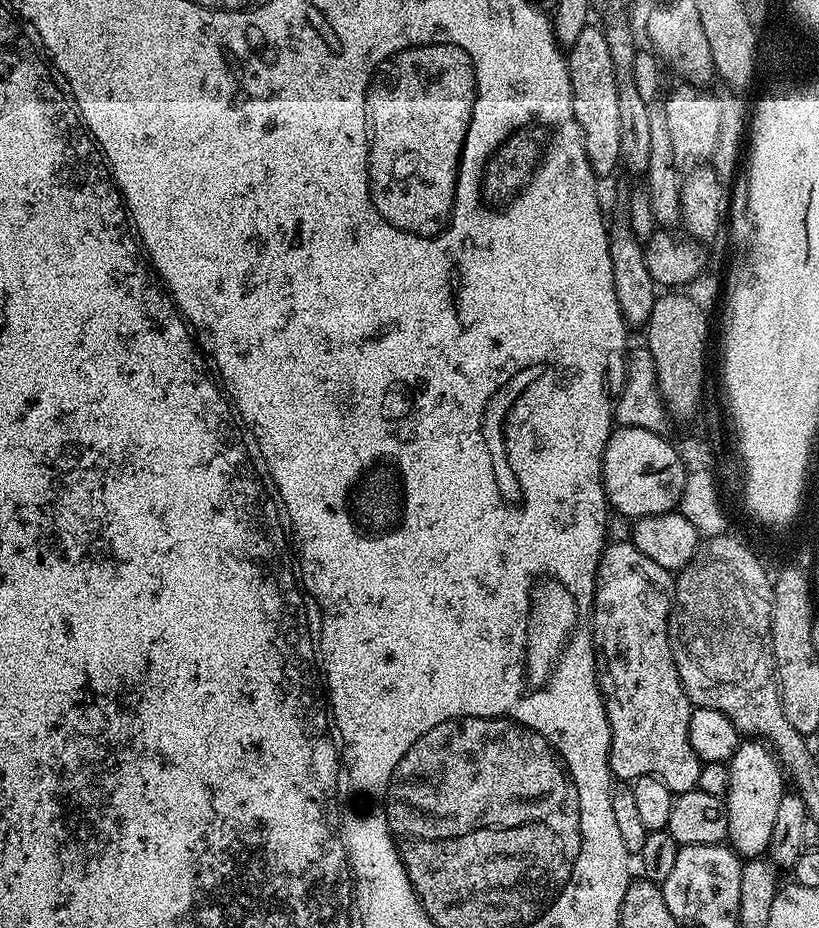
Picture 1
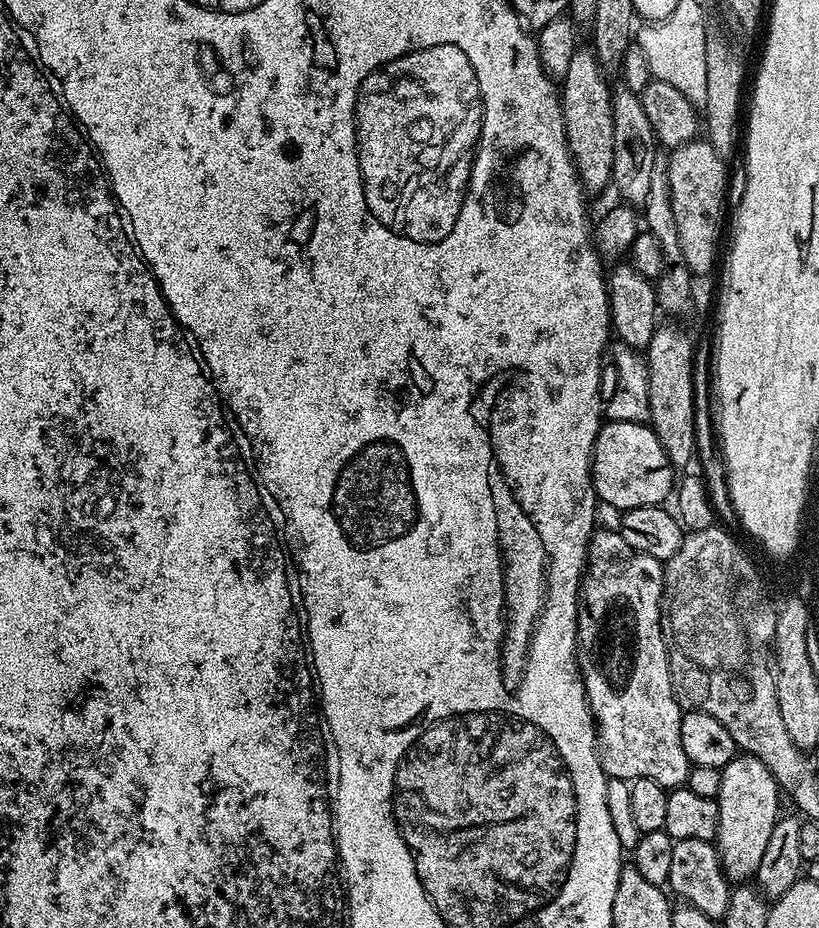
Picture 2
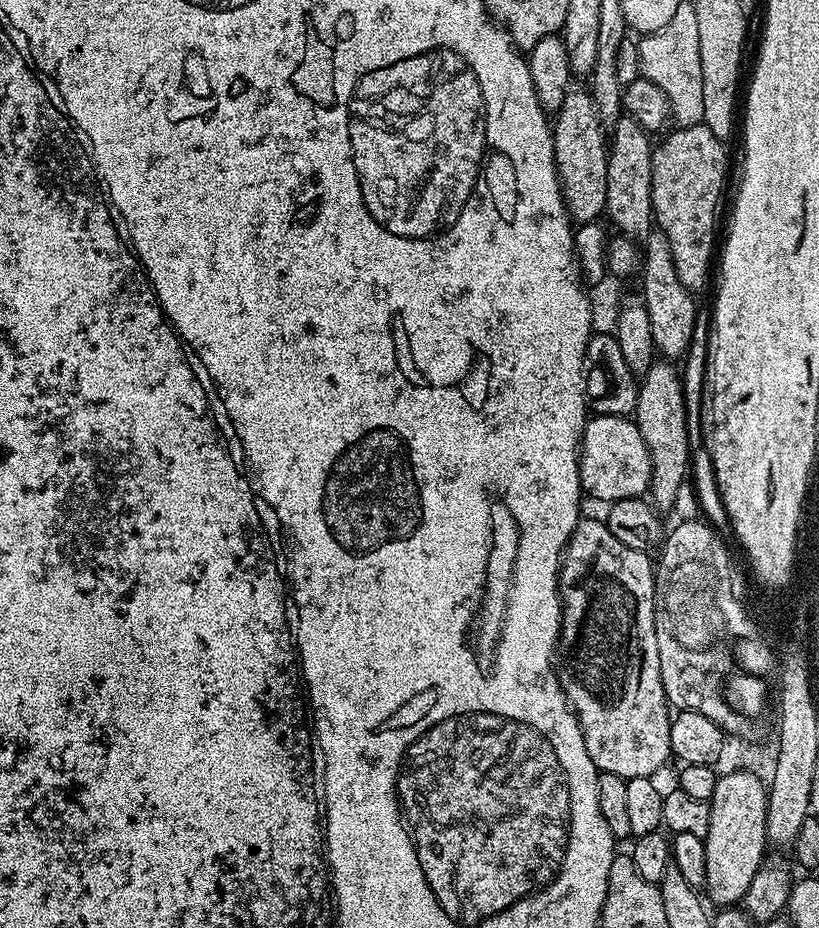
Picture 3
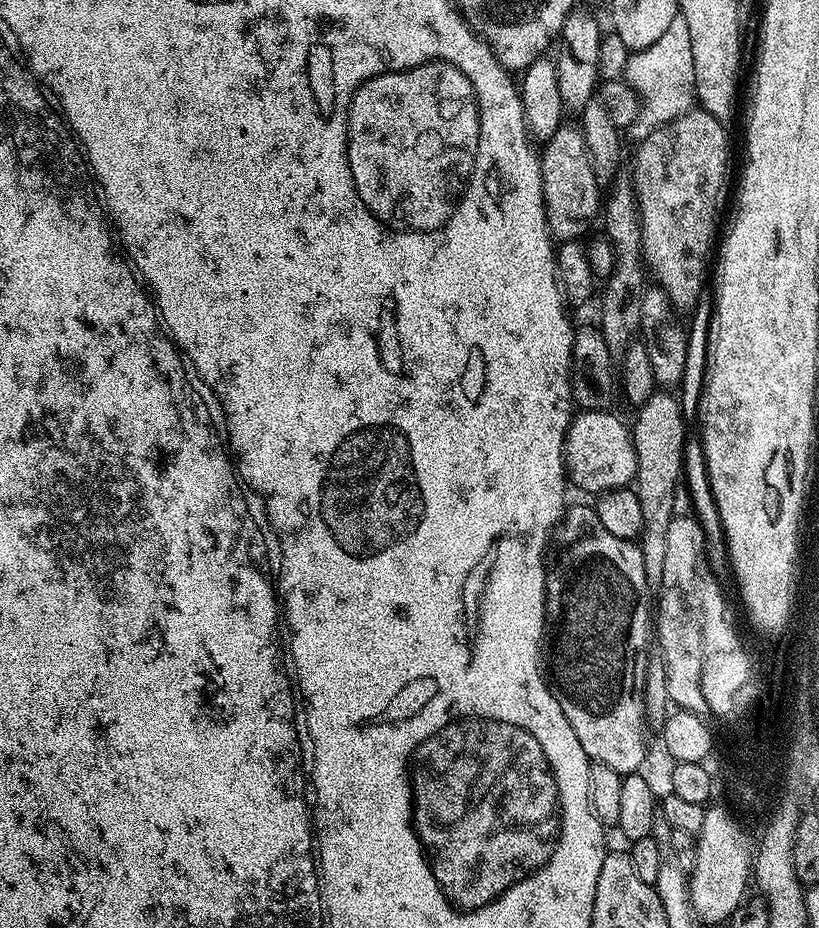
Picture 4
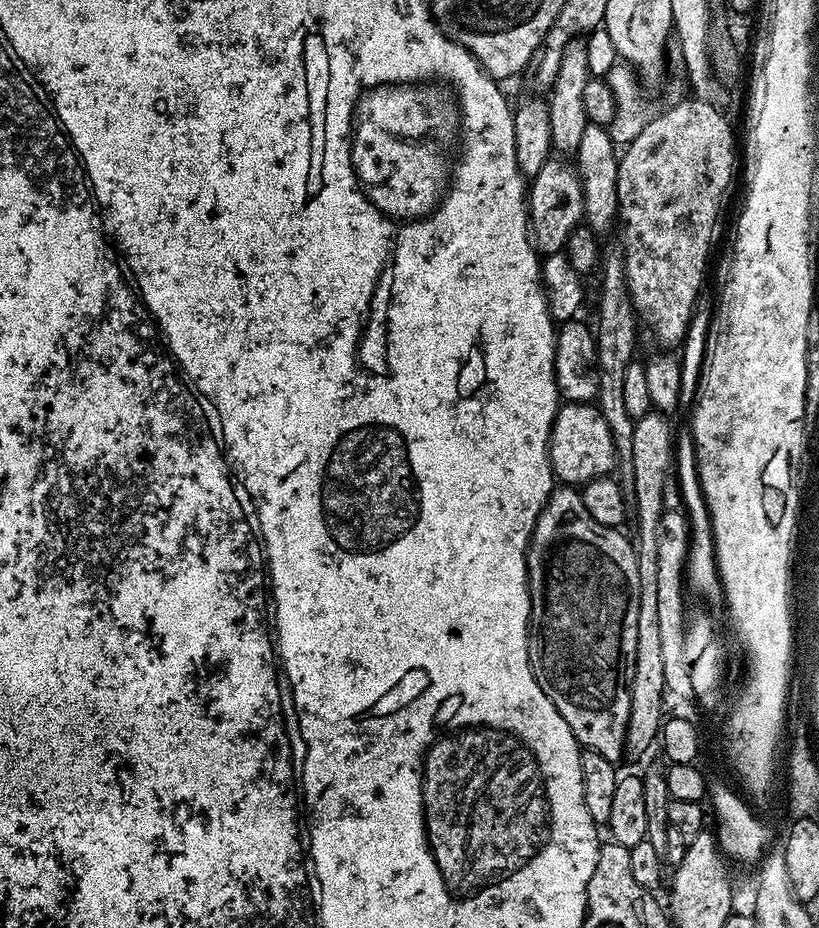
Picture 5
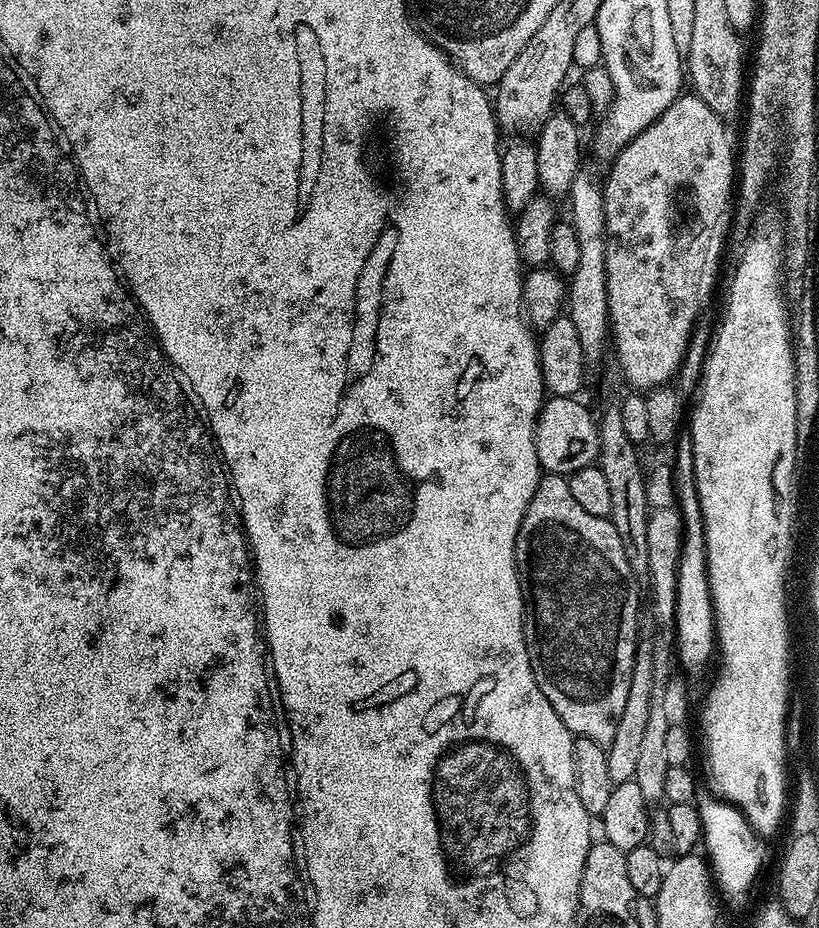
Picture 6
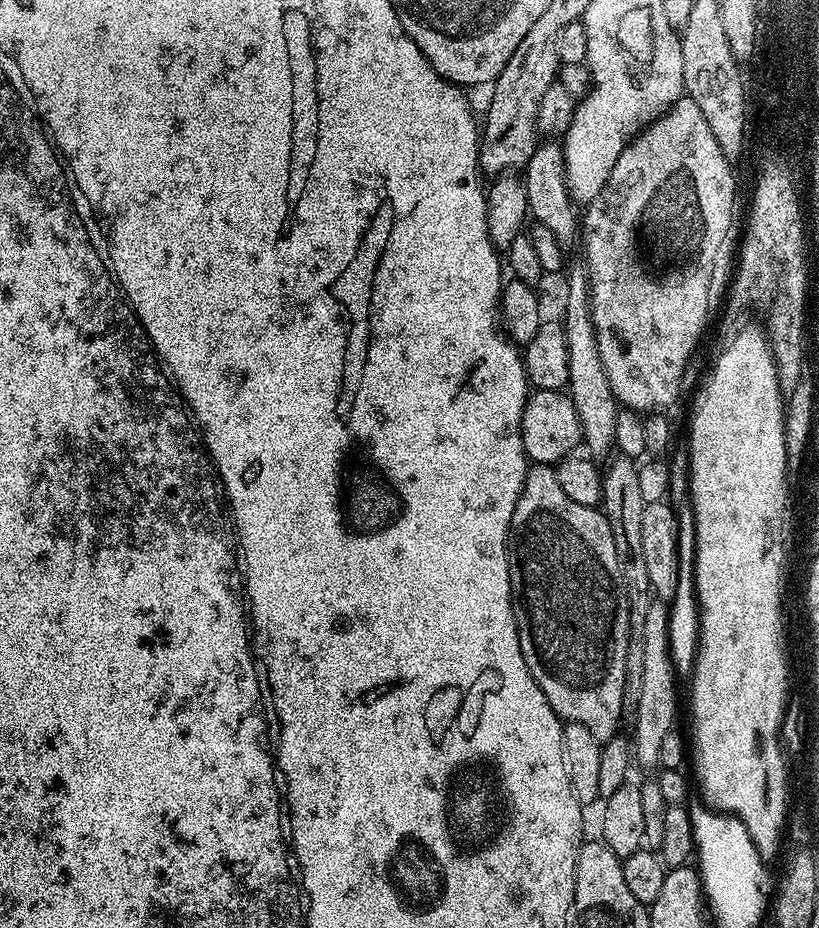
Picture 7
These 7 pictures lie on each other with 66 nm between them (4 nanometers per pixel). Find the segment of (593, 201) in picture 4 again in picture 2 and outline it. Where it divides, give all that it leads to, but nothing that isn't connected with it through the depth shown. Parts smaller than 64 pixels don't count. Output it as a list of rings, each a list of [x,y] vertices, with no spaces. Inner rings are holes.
[[[588,46],[577,47],[574,58],[570,58],[570,70],[562,78],[562,103],[564,105],[564,125],[566,126],[566,138],[568,149],[572,155],[572,161],[576,164],[576,172],[580,176],[580,182],[589,193],[600,192],[604,187],[609,187],[612,179],[612,167],[614,166],[614,118],[612,117],[613,89],[608,88],[609,77],[601,68],[595,51]]]

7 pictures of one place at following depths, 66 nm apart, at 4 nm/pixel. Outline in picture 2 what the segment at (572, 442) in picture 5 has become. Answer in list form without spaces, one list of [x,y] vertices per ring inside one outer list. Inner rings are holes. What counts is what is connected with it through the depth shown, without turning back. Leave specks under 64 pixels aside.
[[[617,420],[601,423],[592,451],[592,485],[601,505],[620,508],[621,513],[638,506],[660,506],[667,496],[669,499],[673,495],[677,480],[677,473],[668,461],[662,442],[658,442],[654,430],[647,423]]]

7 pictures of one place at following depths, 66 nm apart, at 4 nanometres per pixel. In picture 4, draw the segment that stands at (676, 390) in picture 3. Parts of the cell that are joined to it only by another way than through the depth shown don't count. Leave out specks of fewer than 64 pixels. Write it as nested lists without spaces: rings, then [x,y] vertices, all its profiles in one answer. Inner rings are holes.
[[[668,390],[653,392],[651,398],[639,405],[635,412],[636,421],[631,421],[630,424],[636,451],[634,491],[638,506],[642,508],[644,527],[638,537],[638,547],[642,554],[642,566],[646,570],[646,582],[649,589],[656,590],[662,582],[662,561],[666,559],[666,529],[673,517],[671,507],[674,490],[682,484],[686,421],[680,410],[679,399]]]

